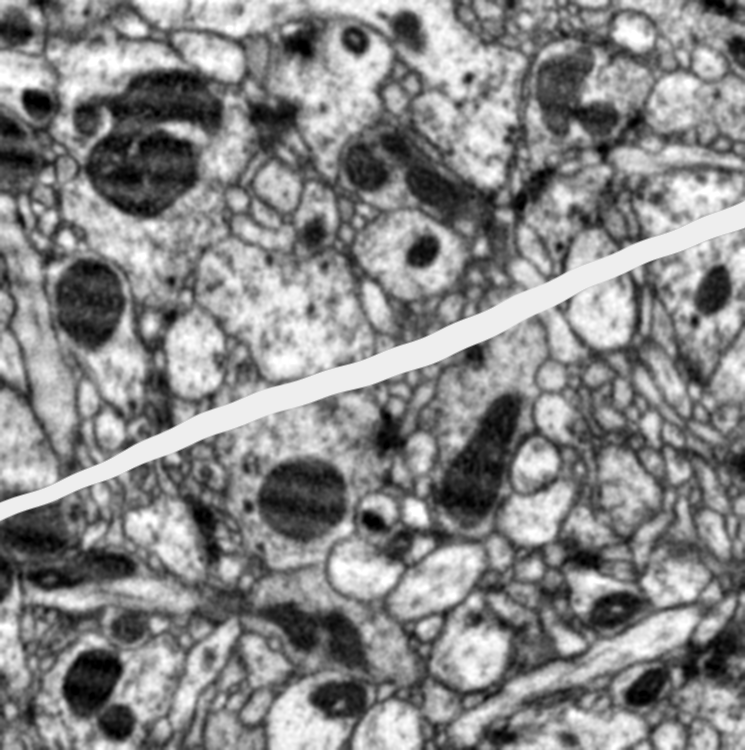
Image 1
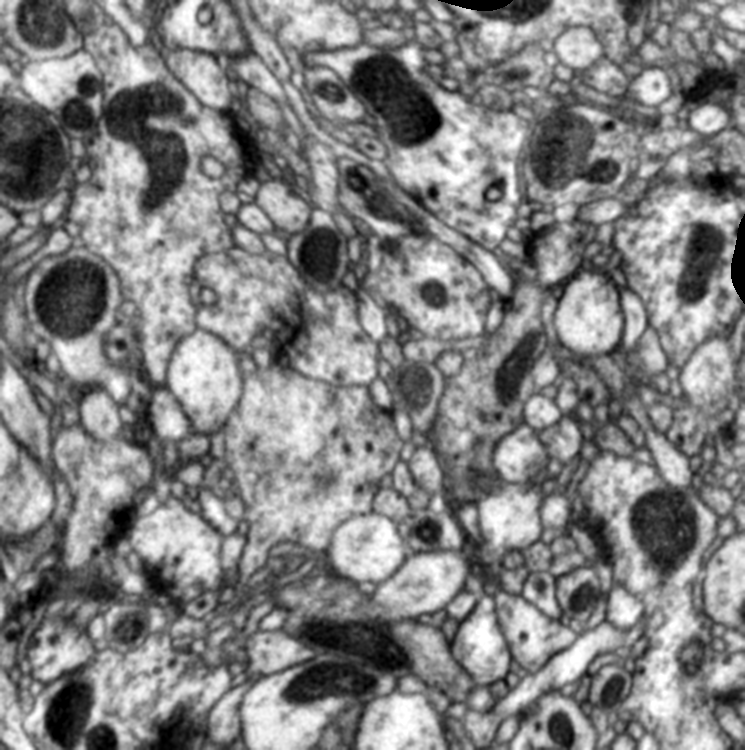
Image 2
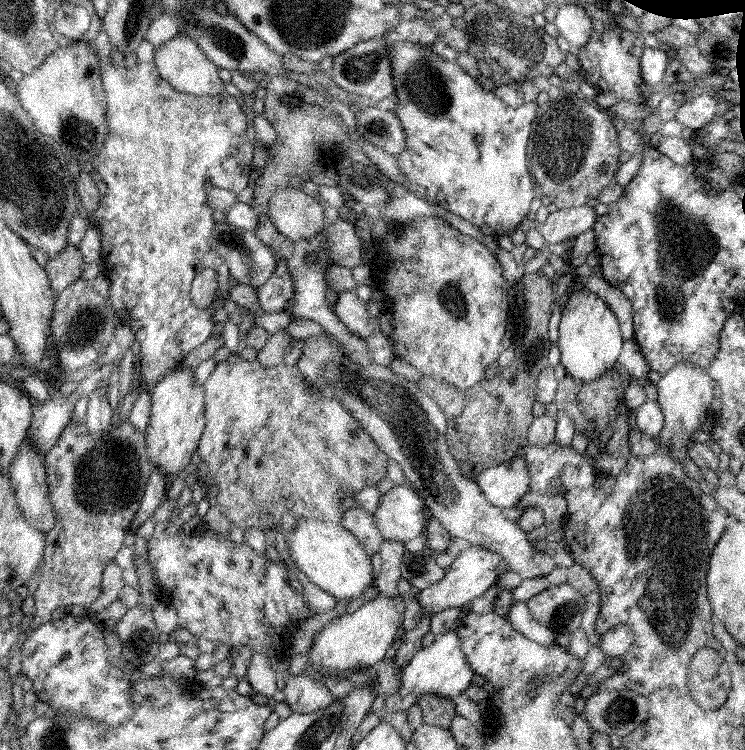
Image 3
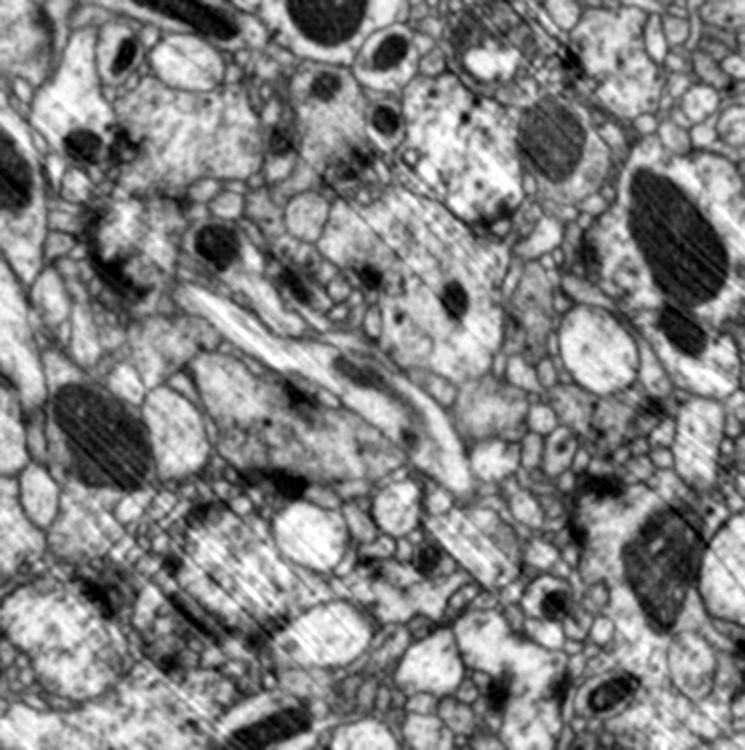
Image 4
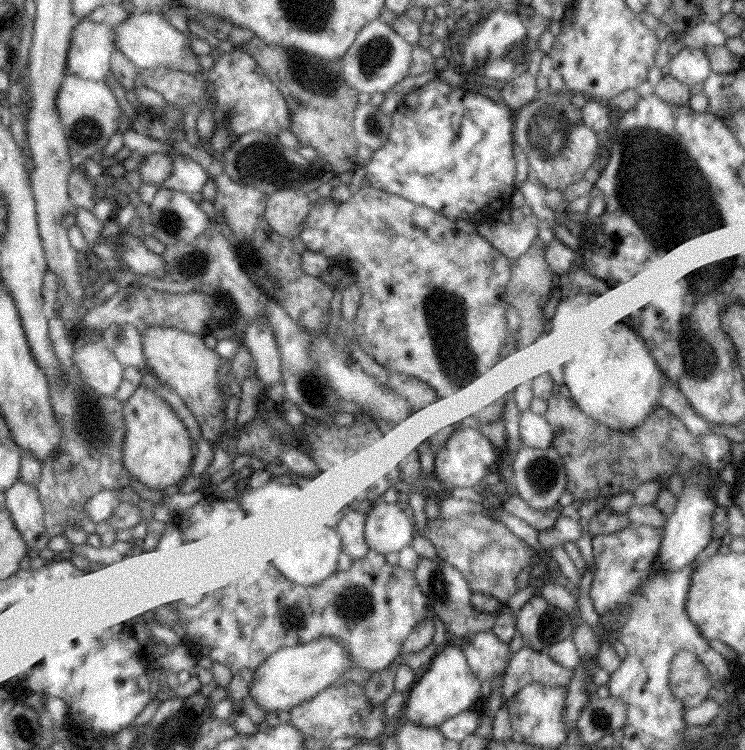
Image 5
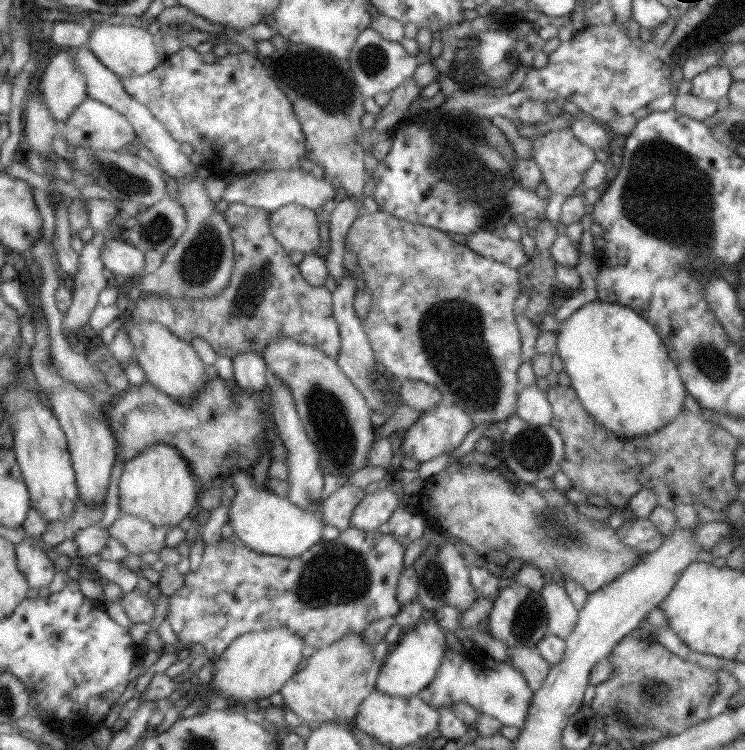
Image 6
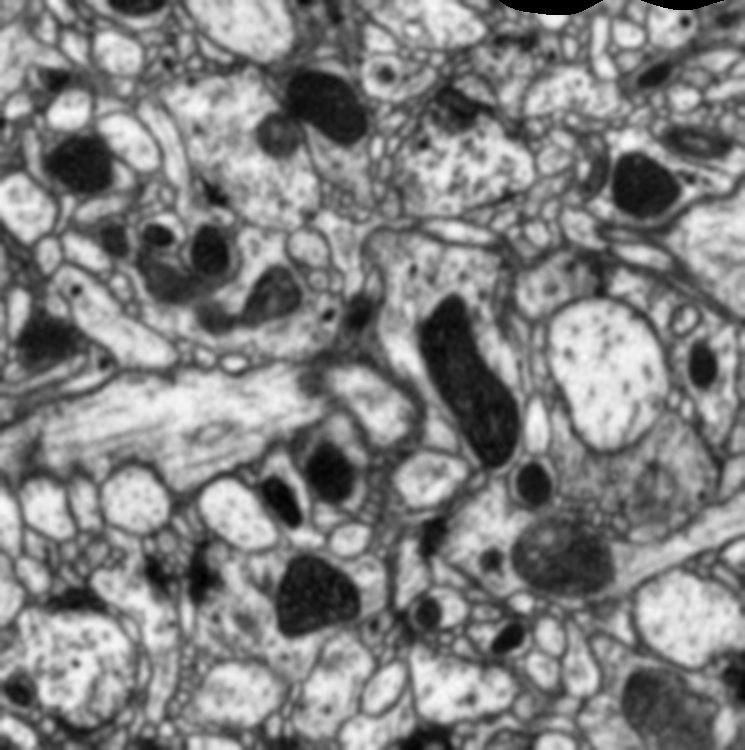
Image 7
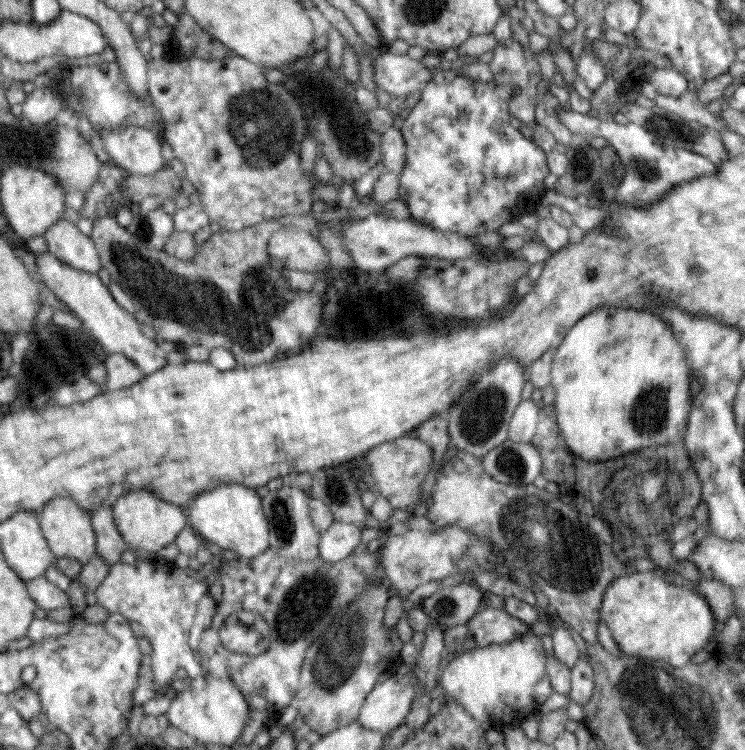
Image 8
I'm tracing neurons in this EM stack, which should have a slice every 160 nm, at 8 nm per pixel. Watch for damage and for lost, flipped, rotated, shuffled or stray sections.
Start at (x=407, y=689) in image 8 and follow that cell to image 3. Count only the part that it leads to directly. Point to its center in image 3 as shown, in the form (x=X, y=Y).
(x=441, y=668)

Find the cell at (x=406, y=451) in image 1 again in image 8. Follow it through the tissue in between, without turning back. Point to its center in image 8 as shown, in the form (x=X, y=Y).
(x=340, y=541)

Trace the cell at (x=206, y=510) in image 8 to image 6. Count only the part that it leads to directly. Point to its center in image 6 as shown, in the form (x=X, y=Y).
(x=273, y=525)

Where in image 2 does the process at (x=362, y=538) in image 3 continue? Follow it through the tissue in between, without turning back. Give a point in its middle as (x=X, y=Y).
(x=389, y=502)

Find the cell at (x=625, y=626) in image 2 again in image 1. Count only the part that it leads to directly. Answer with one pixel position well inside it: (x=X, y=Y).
(x=672, y=583)

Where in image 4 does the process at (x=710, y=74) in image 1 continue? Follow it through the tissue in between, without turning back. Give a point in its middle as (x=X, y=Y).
(x=700, y=101)

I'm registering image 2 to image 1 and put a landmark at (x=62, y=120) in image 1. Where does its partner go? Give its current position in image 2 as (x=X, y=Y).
(x=89, y=124)

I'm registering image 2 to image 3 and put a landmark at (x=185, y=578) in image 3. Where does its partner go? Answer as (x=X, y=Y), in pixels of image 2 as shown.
(x=190, y=562)

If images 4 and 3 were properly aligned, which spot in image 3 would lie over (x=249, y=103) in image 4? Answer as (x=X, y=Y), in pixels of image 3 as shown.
(x=229, y=108)

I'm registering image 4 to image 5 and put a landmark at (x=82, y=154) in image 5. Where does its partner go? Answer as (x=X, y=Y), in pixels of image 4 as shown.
(x=90, y=173)

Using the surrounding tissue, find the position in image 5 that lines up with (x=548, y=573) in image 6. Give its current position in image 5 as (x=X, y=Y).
(x=555, y=593)

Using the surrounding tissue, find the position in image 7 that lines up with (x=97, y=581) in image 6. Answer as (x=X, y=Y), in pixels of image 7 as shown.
(x=99, y=575)

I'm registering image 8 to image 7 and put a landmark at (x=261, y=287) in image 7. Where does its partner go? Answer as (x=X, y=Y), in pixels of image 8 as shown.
(x=241, y=287)

